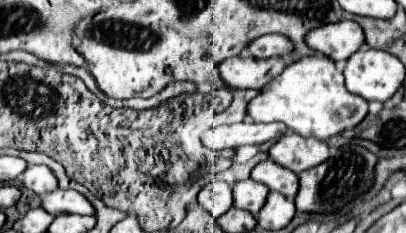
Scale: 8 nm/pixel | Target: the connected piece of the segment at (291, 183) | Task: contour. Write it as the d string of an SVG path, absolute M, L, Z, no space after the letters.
M271 159L257 163L251 171L251 179L267 185L271 191L281 193L287 199L295 199L299 191L299 177L291 169L285 169Z

